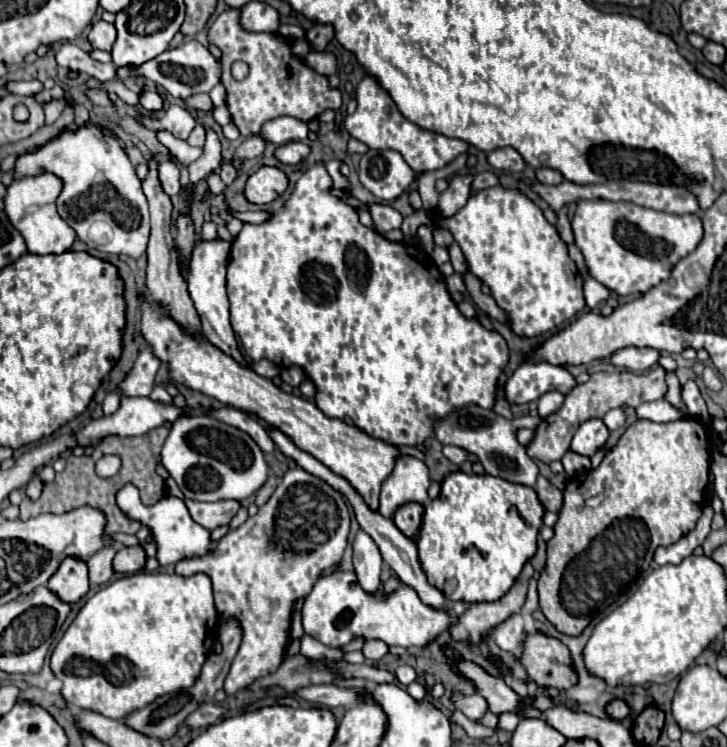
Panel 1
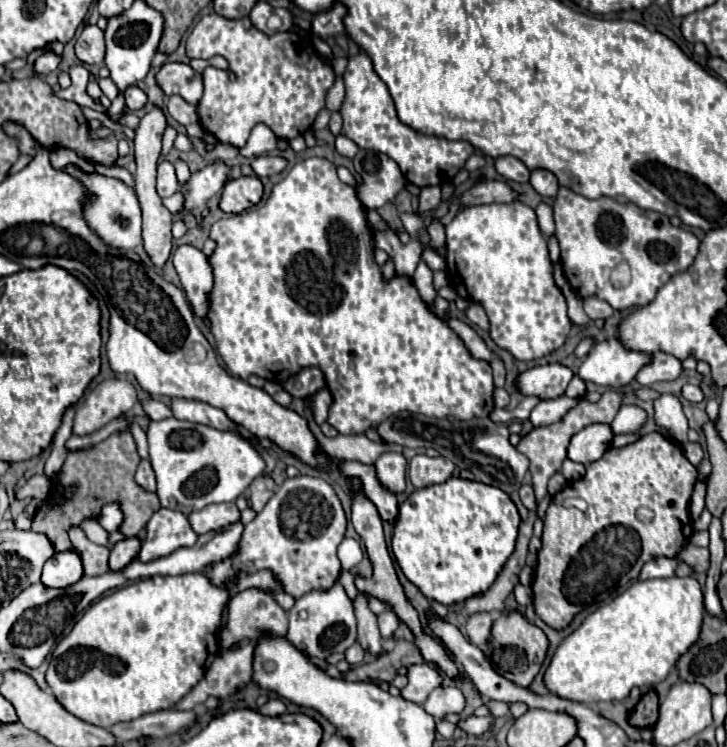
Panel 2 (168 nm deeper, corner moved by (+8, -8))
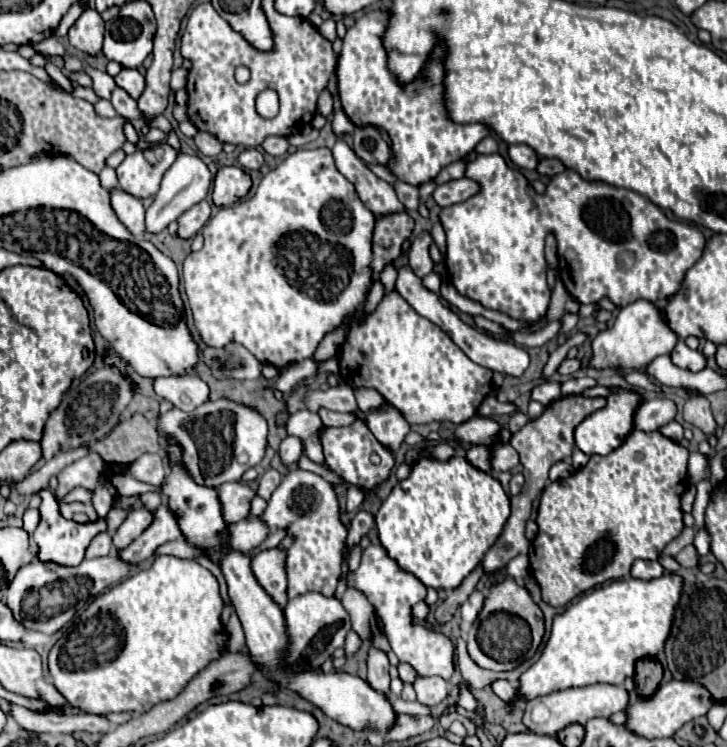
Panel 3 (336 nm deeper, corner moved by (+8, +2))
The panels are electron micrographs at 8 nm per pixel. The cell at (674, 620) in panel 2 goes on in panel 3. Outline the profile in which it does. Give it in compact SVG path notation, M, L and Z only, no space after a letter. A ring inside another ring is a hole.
M664 574L650 582L644 580L614 580L608 586L596 588L590 594L580 596L578 602L570 604L562 614L554 616L550 638L538 658L520 678L516 686L516 698L508 702L508 708L514 708L518 702L532 700L536 696L560 692L566 688L590 686L590 684L622 684L624 678L634 676L634 666L640 658L656 658L664 650L664 642L670 634L670 624L674 618L674 608L682 594L682 578L676 574Z

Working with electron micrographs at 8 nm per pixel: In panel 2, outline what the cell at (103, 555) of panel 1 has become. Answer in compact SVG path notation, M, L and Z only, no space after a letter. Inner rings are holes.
M72 528L70 538L72 542L76 542L76 548L82 552L86 576L98 576L98 574L108 572L108 554L110 554L108 548L92 544L80 528Z

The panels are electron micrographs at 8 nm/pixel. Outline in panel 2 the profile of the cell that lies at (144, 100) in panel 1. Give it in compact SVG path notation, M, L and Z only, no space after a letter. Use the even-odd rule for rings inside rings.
M130 86L124 92L124 96L126 96L126 106L132 112L140 112L140 110L144 110L148 106L148 96L138 86Z

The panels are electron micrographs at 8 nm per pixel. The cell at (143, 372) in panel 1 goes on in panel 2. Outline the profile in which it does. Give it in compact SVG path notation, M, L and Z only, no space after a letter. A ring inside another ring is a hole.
M120 378L104 380L78 406L72 432L84 436L94 430L100 430L110 420L132 410L136 402L138 402L136 388L130 380Z

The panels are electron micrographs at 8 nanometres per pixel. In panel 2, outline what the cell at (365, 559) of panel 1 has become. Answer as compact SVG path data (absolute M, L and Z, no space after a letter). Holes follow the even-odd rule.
M358 592L356 600L354 600L354 614L358 620L358 642L360 642L360 646L370 654L380 654L382 652L382 646L380 646L382 638L378 632L376 616L368 608L368 596L364 592Z

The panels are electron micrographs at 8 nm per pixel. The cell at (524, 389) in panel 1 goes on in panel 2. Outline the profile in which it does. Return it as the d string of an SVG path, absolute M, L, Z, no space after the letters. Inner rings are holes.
M562 364L534 366L516 378L516 388L524 396L536 396L540 400L558 398L564 394L568 382L572 380L572 370Z

